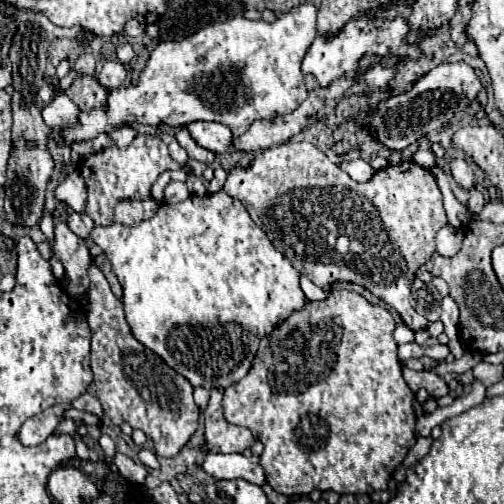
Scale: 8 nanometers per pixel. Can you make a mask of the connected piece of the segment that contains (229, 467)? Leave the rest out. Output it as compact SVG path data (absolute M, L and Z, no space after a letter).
M207 453L201 467L215 479L245 479L257 485L265 483L263 467L255 455L245 457L241 453Z

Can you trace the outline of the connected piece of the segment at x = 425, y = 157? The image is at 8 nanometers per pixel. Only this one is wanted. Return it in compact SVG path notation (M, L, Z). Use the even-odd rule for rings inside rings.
M419 149L419 151L415 153L413 161L415 161L415 163L419 163L419 165L425 165L427 169L435 167L435 155L433 155L433 151L431 151L431 149Z

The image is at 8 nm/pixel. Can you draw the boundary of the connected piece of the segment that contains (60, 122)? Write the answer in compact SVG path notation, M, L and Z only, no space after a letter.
M63 91L47 107L41 109L41 115L47 127L53 131L75 127L79 123L79 107Z

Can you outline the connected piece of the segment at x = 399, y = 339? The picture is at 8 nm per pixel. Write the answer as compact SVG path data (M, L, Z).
M399 323L395 329L393 329L393 339L395 339L395 343L397 345L401 345L401 343L413 343L413 337L415 333L409 329L409 327L405 327L403 323Z

